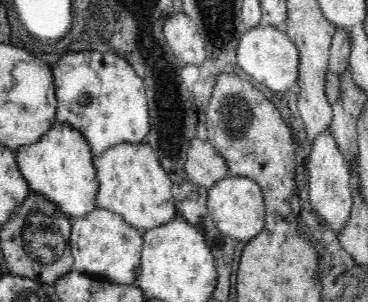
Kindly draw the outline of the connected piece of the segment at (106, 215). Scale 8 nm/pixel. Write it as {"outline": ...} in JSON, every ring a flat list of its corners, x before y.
{"outline":[[97,207,86,216,72,219,69,249,75,271,104,281,130,285,135,283,141,267,142,231,128,224,124,217]]}

